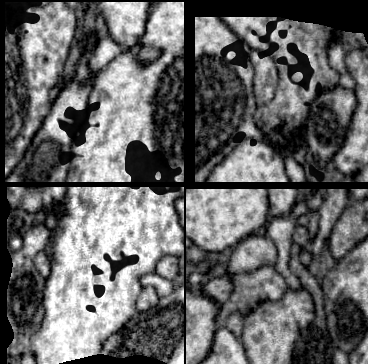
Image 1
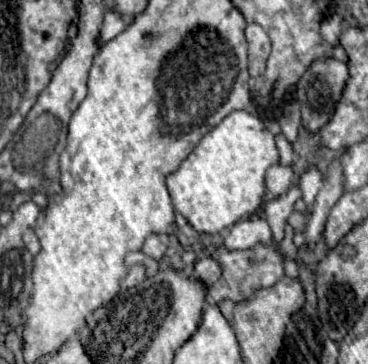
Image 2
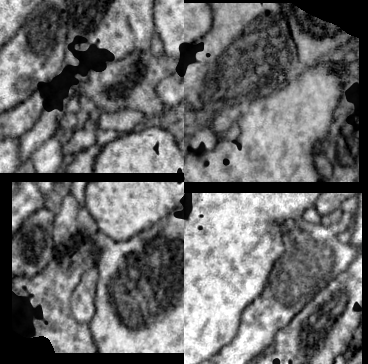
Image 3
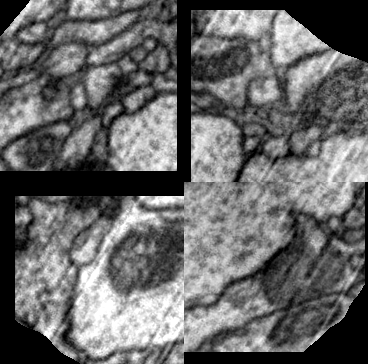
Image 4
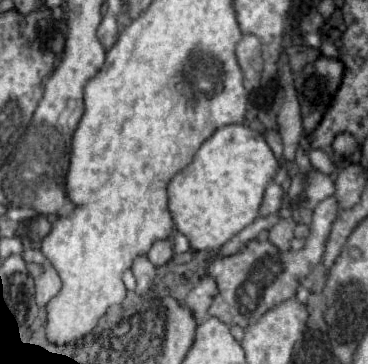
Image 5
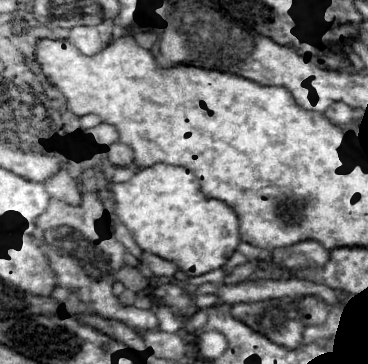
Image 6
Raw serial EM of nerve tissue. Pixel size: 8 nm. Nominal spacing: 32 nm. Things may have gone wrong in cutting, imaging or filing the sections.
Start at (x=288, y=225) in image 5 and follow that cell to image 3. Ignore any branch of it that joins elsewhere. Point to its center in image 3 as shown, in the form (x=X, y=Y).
(x=87, y=110)

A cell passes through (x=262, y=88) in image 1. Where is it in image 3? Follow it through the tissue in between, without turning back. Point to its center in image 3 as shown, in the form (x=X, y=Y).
(x=81, y=301)

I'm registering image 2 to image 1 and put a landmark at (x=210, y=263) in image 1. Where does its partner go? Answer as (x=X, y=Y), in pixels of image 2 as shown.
(x=205, y=242)

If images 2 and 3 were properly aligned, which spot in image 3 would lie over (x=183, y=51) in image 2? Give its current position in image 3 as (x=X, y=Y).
(x=157, y=310)

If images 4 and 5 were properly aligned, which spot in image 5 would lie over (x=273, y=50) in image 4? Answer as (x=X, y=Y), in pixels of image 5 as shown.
(x=225, y=328)

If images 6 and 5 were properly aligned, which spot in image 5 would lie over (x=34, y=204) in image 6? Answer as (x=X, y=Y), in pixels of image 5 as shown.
(x=215, y=330)

